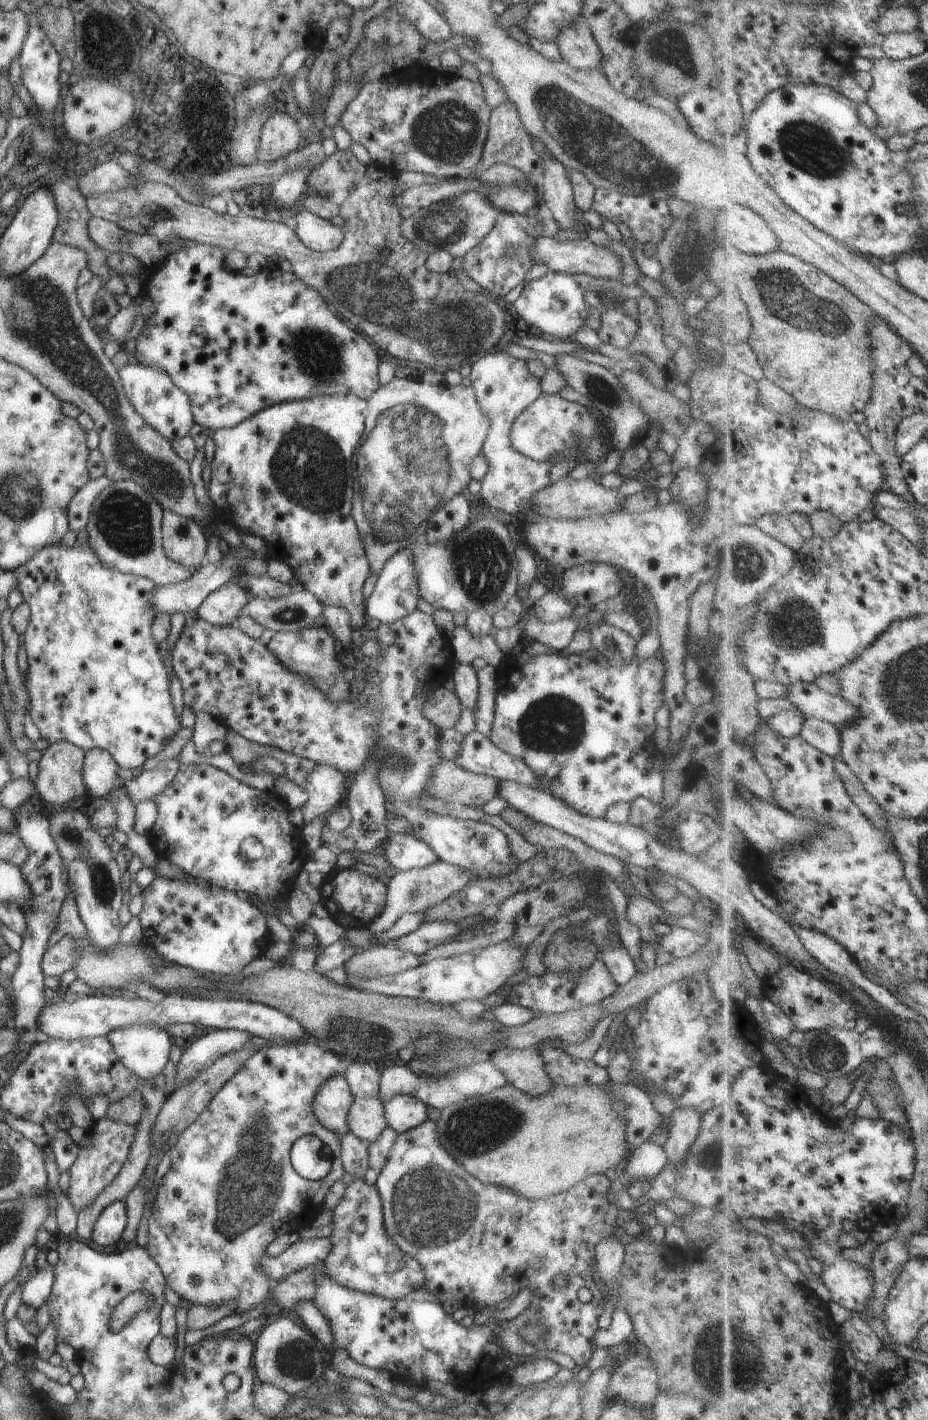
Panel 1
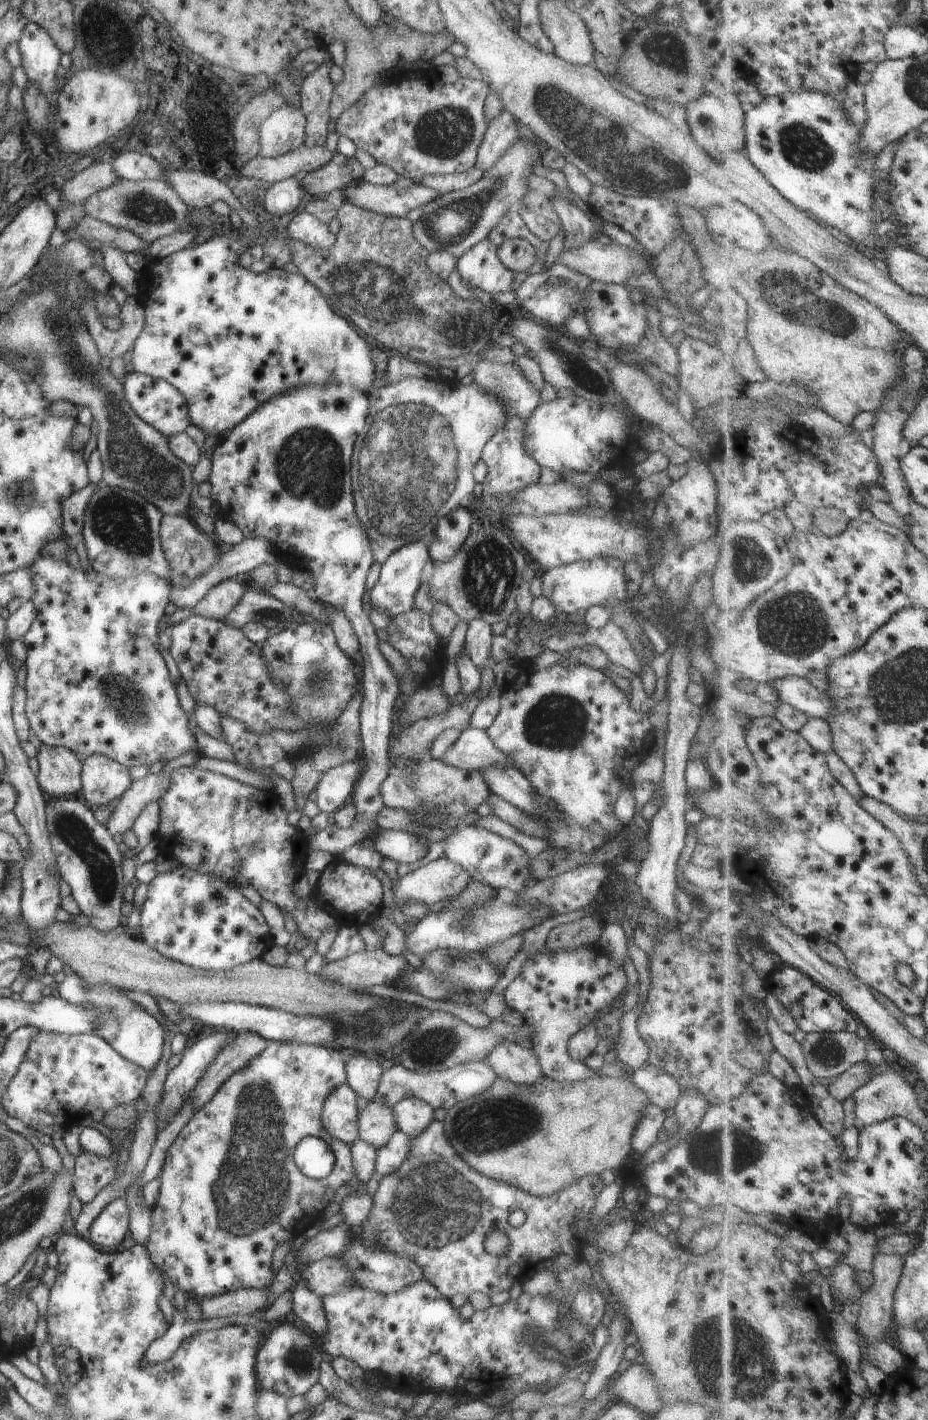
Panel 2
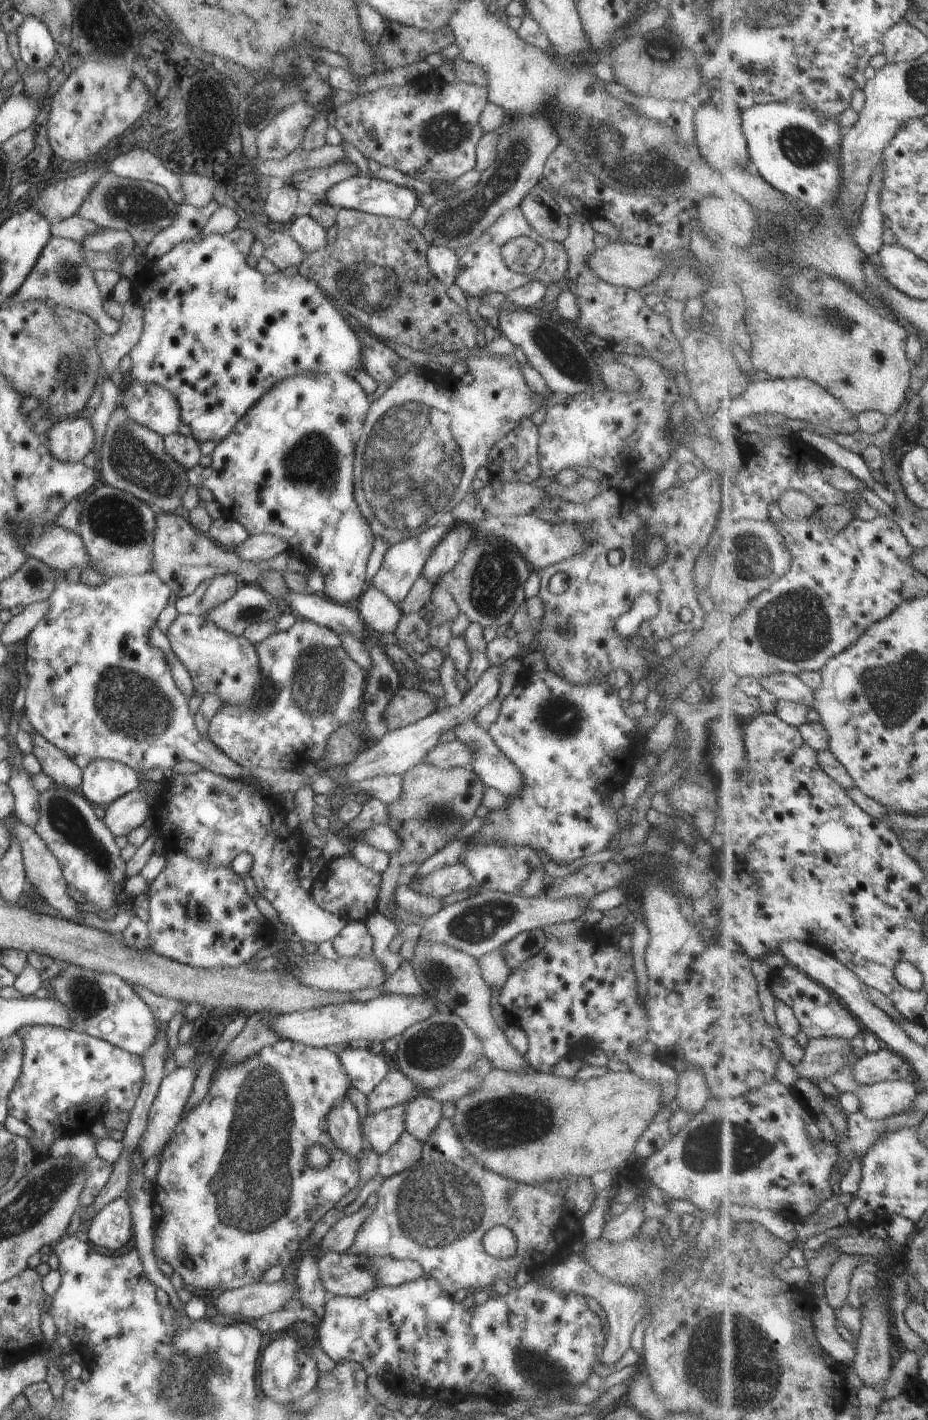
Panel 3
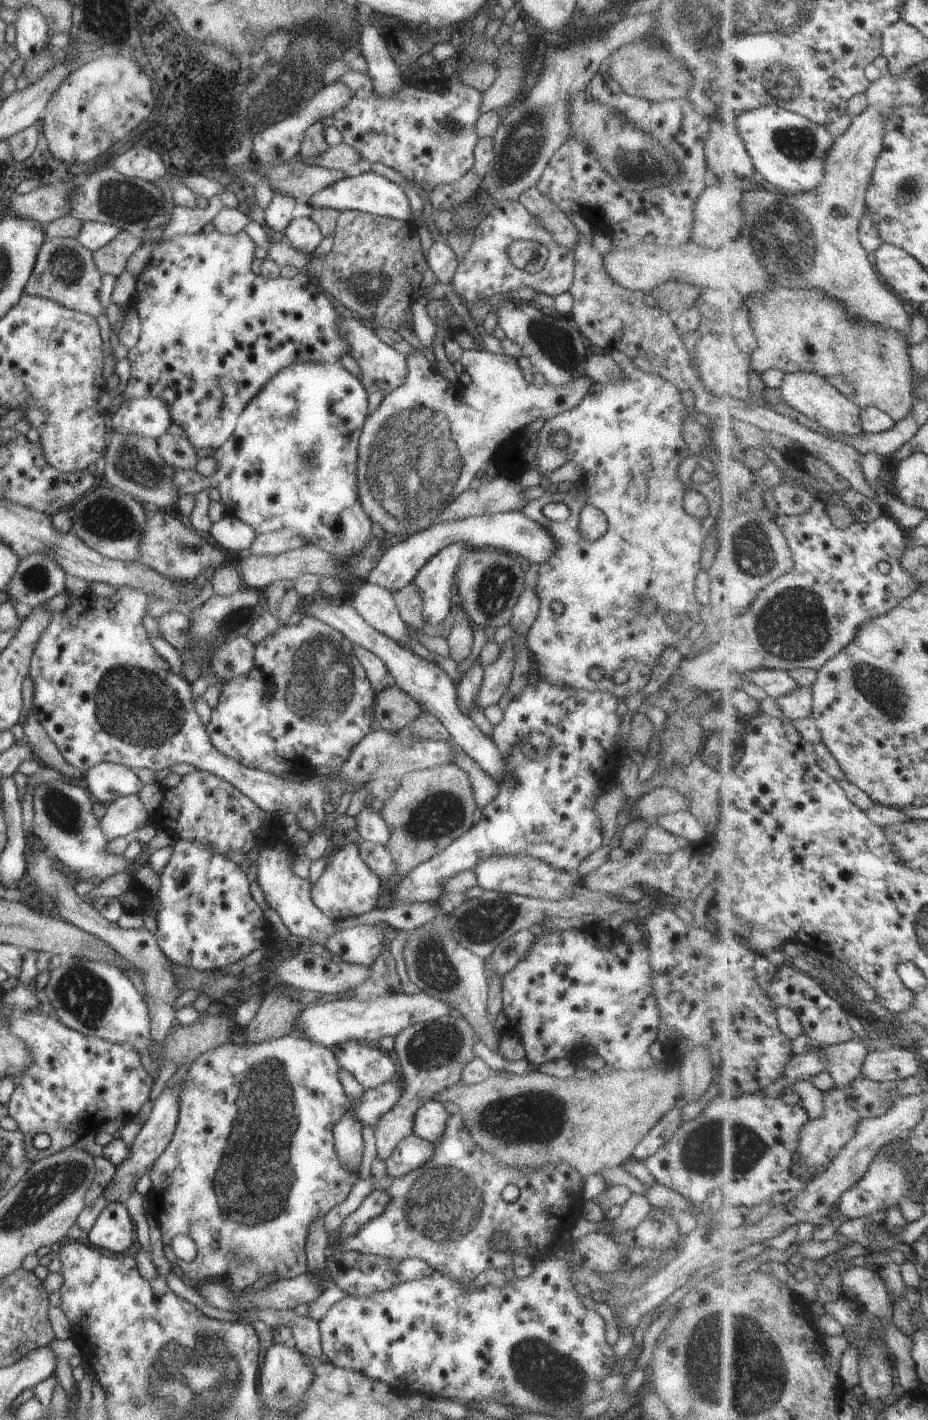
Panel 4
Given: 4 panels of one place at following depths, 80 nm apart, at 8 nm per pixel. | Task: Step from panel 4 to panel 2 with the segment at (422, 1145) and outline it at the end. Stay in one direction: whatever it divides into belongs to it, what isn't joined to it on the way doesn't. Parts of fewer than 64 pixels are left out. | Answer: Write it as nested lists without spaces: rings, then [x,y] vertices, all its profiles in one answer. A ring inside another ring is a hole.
[[[395,1131],[381,1148],[376,1149],[374,1172],[381,1176],[395,1170],[405,1159],[410,1149],[410,1136]]]

